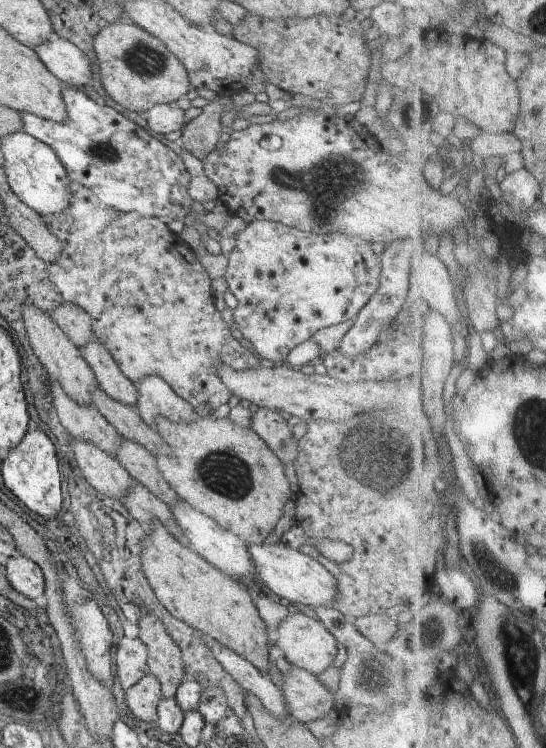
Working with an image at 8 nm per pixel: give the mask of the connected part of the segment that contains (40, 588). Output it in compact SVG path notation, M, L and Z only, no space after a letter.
M22 554L19 557L9 557L3 571L16 592L31 600L45 594L46 583L42 569L30 558Z

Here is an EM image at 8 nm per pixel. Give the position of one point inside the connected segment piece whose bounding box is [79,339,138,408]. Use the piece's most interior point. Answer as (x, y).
(110, 379)

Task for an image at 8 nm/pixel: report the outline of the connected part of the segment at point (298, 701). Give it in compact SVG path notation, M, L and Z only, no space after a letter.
M292 665L290 671L284 676L284 684L282 688L286 704L290 710L291 718L303 723L318 718L325 718L331 710L335 710L336 699L321 682L318 677L303 668Z

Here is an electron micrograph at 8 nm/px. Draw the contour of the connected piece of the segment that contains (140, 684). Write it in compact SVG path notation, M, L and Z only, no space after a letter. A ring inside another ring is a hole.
M149 672L125 691L126 704L134 716L150 724L157 720L158 703L163 697L161 684Z

